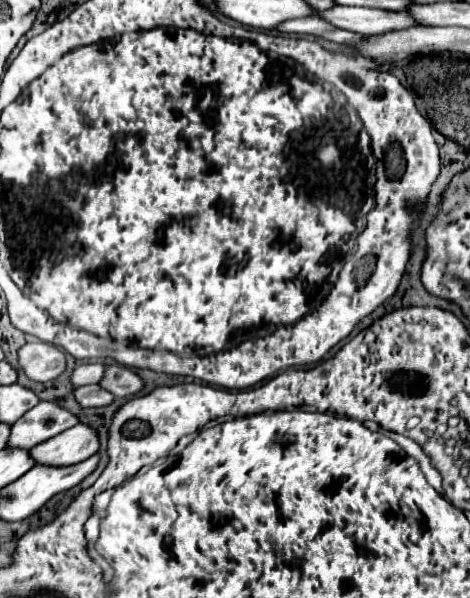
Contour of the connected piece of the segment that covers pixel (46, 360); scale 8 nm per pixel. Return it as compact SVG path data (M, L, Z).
M44 341L28 343L18 351L20 369L34 381L54 381L66 369L64 353Z

